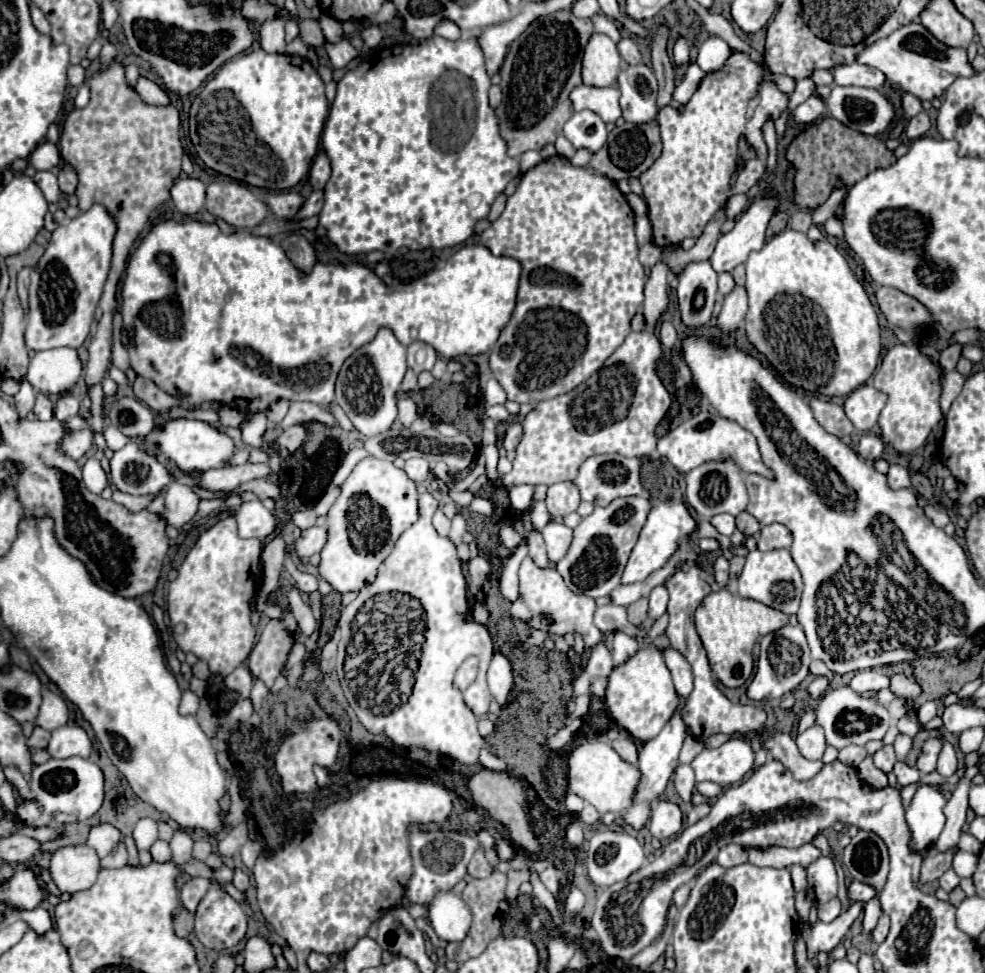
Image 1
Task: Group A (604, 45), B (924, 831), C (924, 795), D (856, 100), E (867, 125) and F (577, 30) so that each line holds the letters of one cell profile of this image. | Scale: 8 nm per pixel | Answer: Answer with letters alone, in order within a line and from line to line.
A
B C
D E
F

